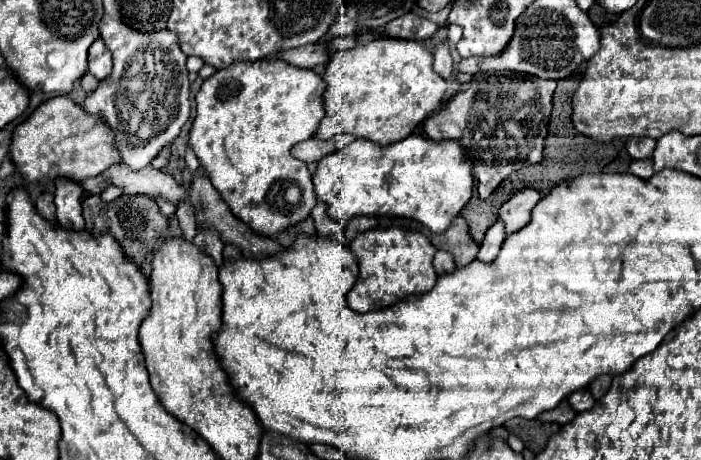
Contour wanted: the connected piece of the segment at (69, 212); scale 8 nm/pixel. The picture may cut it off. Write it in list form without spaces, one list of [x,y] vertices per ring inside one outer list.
[[[56,180],[56,220],[66,230],[84,230],[82,216],[82,194],[84,190],[68,180]]]

